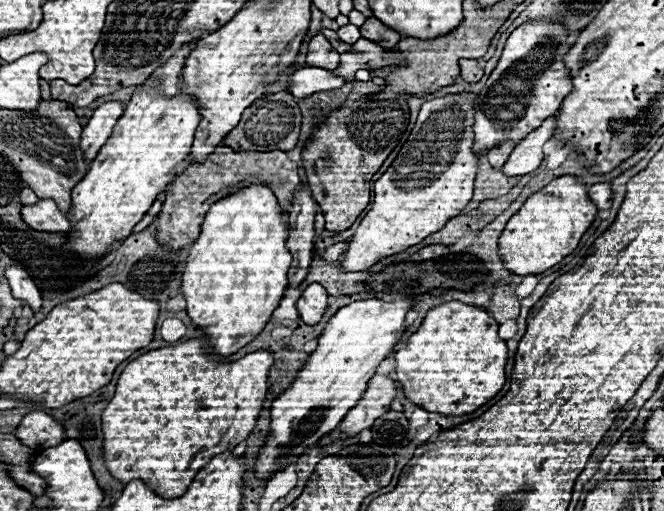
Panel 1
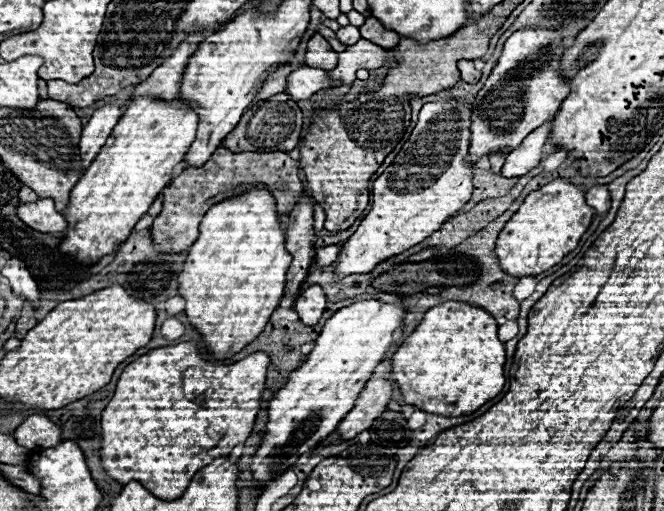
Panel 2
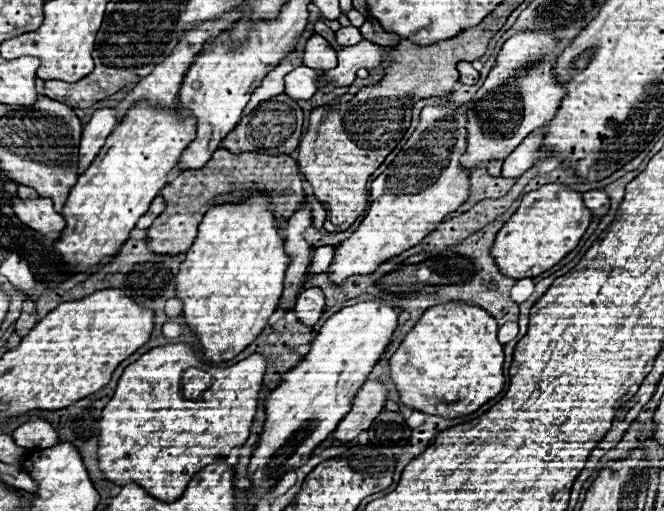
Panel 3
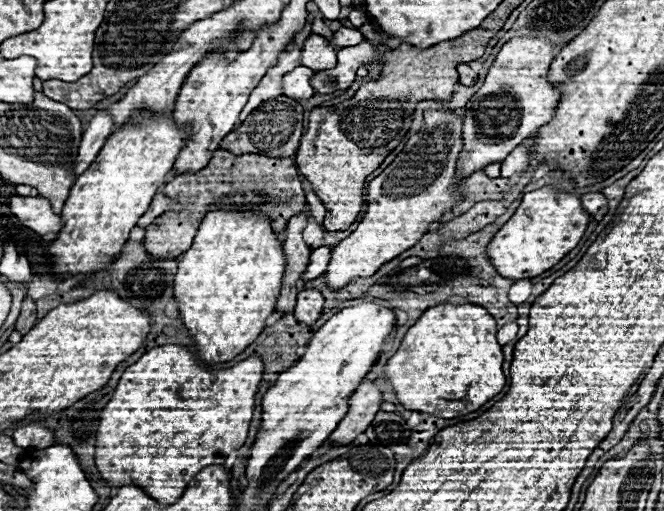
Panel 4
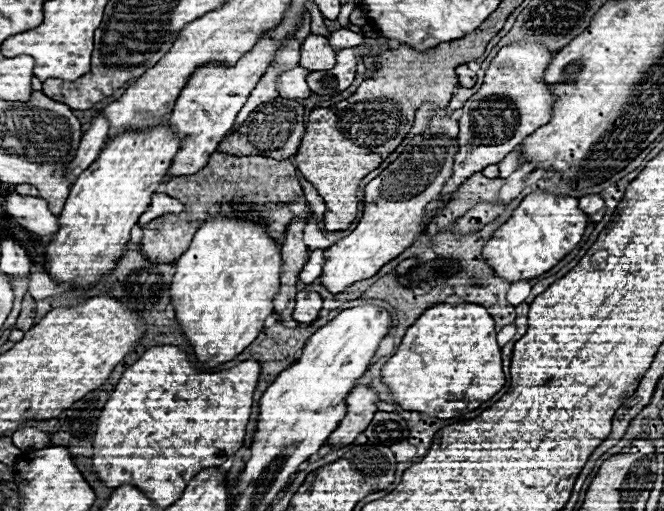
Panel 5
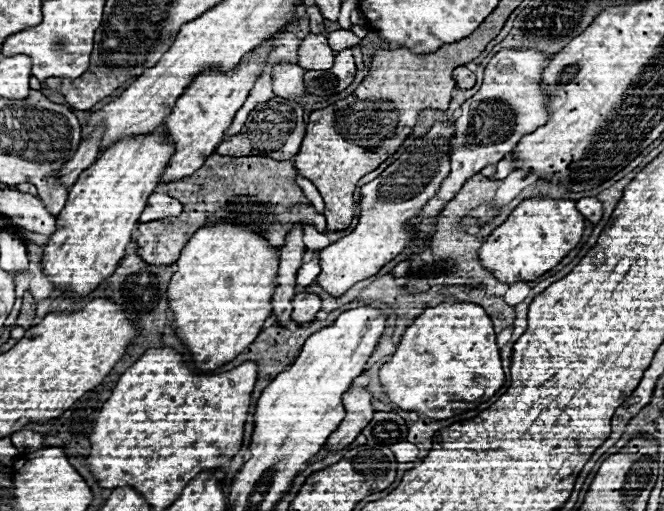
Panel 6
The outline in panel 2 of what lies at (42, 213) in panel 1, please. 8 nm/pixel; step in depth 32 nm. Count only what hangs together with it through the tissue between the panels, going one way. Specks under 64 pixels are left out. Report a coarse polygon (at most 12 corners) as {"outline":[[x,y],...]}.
{"outline":[[50,198],[20,204],[18,216],[30,228],[64,232],[66,218]]}

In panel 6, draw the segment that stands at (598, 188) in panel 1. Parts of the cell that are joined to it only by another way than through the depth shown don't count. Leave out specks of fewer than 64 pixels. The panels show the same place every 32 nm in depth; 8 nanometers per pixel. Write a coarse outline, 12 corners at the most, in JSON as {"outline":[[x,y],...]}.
{"outline":[[596,196],[580,198],[576,208],[588,222],[602,218],[602,202]]}

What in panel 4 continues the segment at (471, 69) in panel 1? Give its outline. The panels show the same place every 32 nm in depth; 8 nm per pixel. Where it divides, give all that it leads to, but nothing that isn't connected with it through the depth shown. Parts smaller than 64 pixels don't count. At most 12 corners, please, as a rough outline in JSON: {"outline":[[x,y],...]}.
{"outline":[[466,62],[458,66],[460,84],[474,86],[478,74]]}

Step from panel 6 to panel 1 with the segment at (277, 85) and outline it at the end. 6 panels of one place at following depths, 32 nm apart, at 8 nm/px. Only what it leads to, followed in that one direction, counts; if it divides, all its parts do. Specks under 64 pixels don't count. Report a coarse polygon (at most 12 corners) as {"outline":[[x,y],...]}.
{"outline":[[306,66],[294,72],[290,94],[314,92],[342,88],[346,80],[332,70]]}

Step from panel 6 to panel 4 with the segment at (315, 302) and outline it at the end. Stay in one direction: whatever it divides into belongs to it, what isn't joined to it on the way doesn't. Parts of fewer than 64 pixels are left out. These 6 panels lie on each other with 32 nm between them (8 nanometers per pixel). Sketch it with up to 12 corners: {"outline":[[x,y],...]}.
{"outline":[[302,290],[296,320],[312,326],[324,310],[320,290]]}

